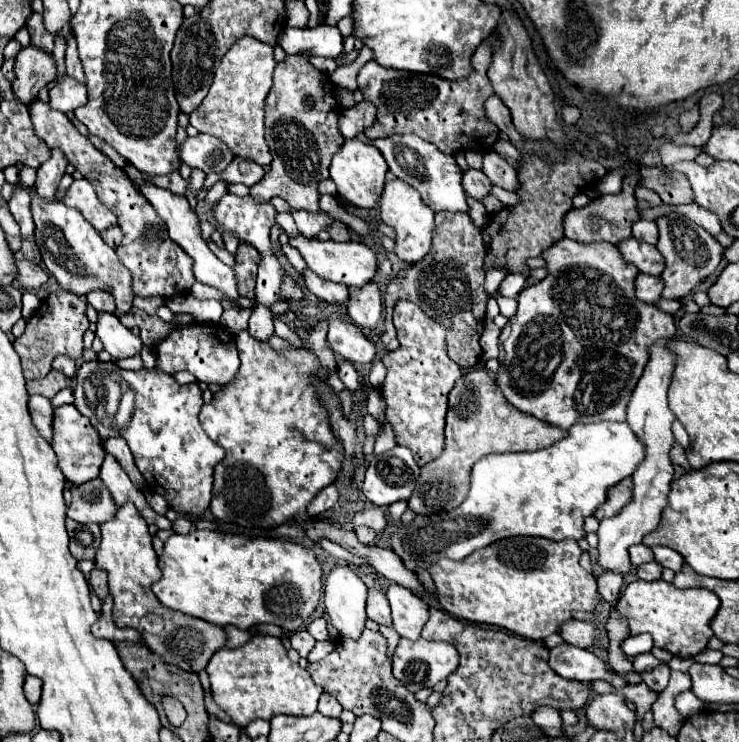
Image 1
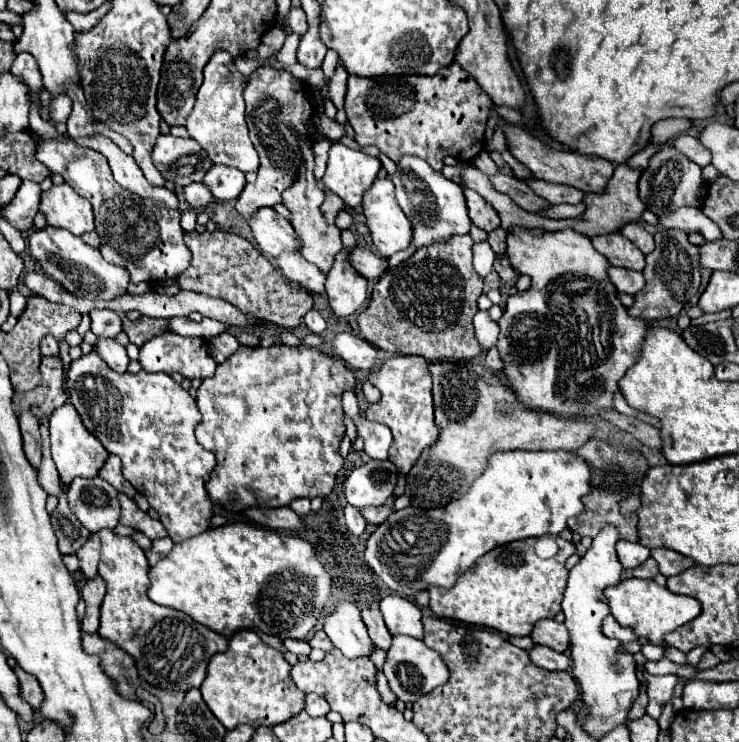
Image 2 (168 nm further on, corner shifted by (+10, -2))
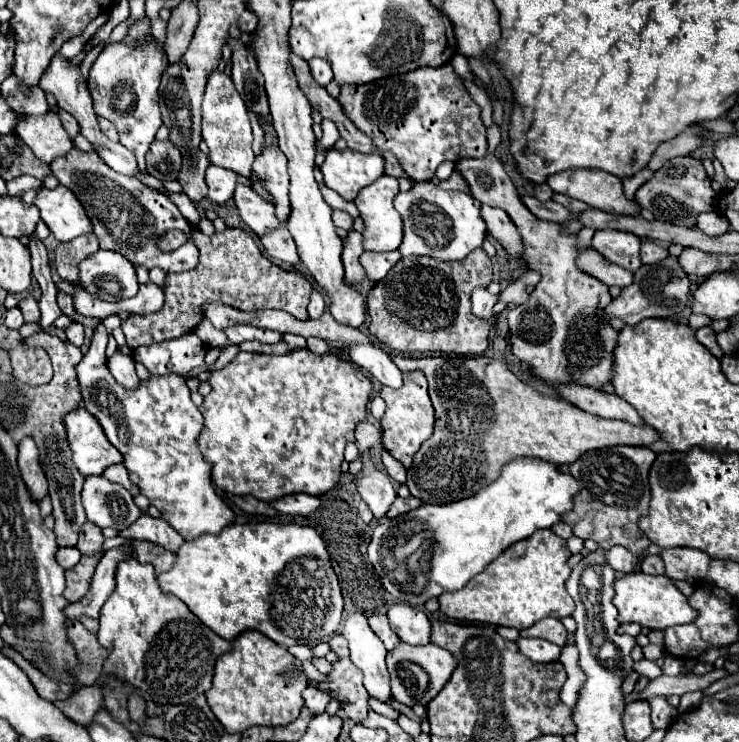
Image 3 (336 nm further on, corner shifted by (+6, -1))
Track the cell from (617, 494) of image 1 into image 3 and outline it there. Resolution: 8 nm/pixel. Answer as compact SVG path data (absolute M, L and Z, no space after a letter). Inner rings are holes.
M607 447L589 451L583 457L579 457L571 465L561 465L559 471L573 475L573 479L579 479L581 489L577 497L573 497L573 509L565 515L561 515L561 521L567 523L573 529L573 535L581 539L593 539L597 543L603 543L601 549L609 549L613 545L623 545L635 555L645 553L649 547L649 539L641 535L639 529L639 517L649 513L649 469L655 461L655 453L649 447Z

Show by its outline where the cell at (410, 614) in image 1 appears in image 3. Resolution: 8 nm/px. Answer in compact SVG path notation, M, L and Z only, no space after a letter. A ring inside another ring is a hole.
M397 603L389 607L387 615L391 629L403 643L427 645L431 641L431 623L421 609Z

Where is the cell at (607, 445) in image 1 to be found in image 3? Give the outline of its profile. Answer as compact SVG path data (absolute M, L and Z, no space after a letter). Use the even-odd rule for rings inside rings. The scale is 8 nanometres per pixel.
M519 457L503 467L499 479L469 499L461 499L449 505L421 505L409 513L395 519L383 519L371 537L367 547L367 559L379 575L387 593L391 593L399 603L411 607L423 607L431 597L439 597L447 591L461 589L471 577L481 573L497 555L501 555L509 545L531 537L537 529L551 527L561 521L561 515L573 509L573 495L577 493L577 483L567 473L557 471L557 465Z

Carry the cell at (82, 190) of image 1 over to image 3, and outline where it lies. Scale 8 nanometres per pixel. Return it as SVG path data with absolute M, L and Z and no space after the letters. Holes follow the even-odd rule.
M63 185L55 189L41 187L33 205L39 209L41 219L57 241L71 241L79 235L91 233L91 221L85 215L83 205Z

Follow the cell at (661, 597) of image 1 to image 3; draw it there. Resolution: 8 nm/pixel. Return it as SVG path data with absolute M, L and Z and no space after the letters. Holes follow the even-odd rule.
M633 571L615 581L613 605L619 611L619 623L639 623L645 629L667 629L673 625L691 623L697 617L697 611L687 603L687 597L673 585L669 577L653 577L643 571Z

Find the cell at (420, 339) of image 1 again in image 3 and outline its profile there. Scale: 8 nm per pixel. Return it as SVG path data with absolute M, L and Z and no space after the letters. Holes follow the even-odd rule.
M411 371L403 373L403 387L401 389L381 389L381 397L387 405L385 415L381 417L381 427L383 427L383 447L389 451L397 461L401 461L405 467L411 465L413 455L421 447L425 439L431 437L433 433L433 405L427 395L427 379L421 371Z

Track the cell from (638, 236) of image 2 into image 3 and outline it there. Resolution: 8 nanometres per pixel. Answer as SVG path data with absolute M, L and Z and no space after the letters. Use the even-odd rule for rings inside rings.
M647 239L641 243L641 261L645 265L657 265L663 259L667 259L667 251L663 247L659 247Z

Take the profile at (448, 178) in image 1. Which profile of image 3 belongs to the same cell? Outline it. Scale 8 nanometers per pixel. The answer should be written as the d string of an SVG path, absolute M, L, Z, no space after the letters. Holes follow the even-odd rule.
M431 181L415 183L407 193L395 197L395 209L403 219L403 243L399 253L403 257L433 257L439 261L461 261L471 251L481 247L487 225L481 219L481 203L467 193L443 191Z

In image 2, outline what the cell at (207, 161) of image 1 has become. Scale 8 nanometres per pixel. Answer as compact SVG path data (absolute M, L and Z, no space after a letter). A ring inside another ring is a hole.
M171 134L157 138L153 162L167 180L183 186L201 182L213 166L211 158L193 138L175 138Z

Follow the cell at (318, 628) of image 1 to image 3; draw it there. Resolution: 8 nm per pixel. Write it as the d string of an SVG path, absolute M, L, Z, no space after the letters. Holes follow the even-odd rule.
M335 633L333 637L331 637L331 641L329 641L329 645L331 645L331 649L339 655L339 657L349 657L349 649L347 649L347 641L345 641L345 637L341 635L341 633Z

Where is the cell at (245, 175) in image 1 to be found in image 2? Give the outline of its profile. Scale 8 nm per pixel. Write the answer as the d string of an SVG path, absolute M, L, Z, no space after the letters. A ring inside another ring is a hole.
M221 164L213 166L205 174L203 182L209 186L213 196L219 198L219 200L235 200L243 192L243 186L247 184L245 174L241 170L221 166Z

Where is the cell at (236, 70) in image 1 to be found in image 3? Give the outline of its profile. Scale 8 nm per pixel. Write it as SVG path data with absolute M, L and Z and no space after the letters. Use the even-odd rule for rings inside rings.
M213 71L209 77L207 89L205 89L205 99L203 99L203 141L209 147L209 159L213 165L231 169L243 177L251 175L251 165L255 161L255 153L251 149L253 133L251 133L251 121L247 107L237 93L233 81L221 73Z

